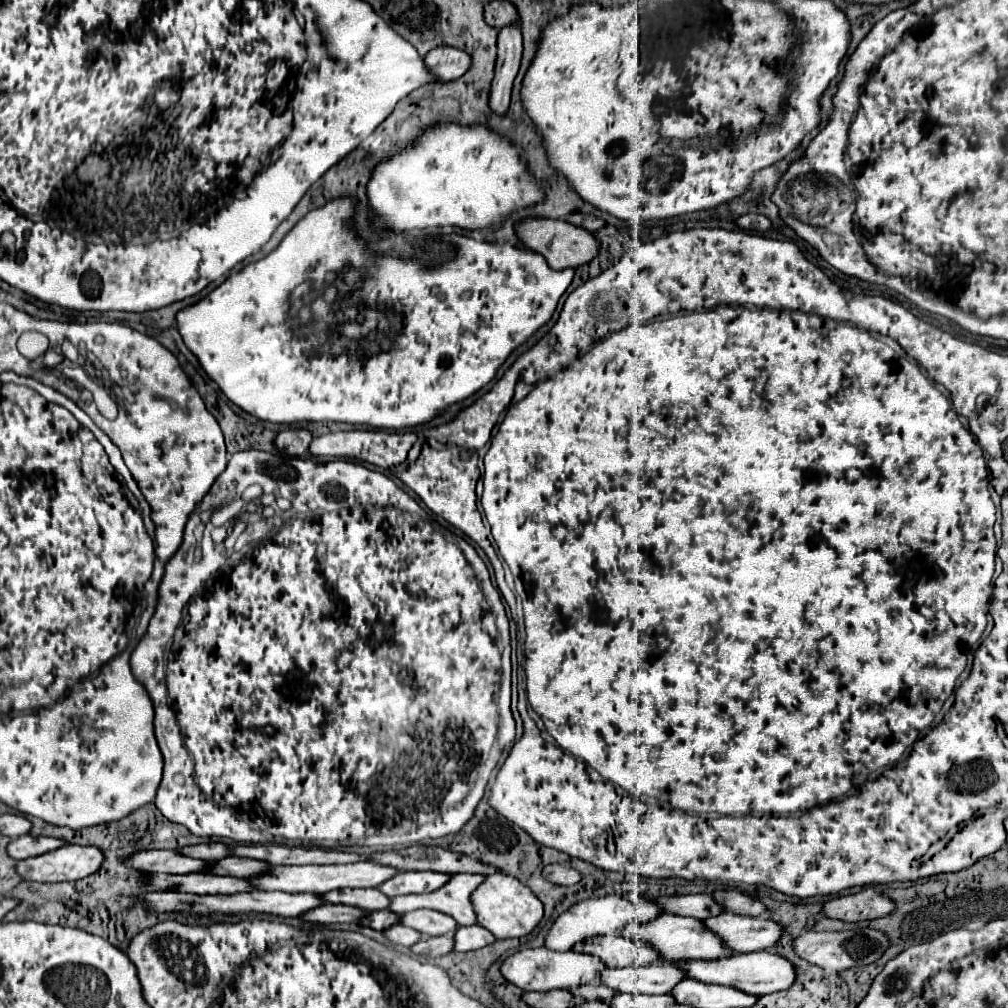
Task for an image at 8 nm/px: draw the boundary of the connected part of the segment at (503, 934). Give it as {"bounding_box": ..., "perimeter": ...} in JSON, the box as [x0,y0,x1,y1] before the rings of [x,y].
{"bounding_box":[471,873,545,939],"perimeter":[[[503,873],[485,877],[485,883],[473,893],[471,899],[477,911],[477,925],[489,929],[493,935],[497,935],[497,939],[529,935],[545,915],[543,903],[537,899],[537,895],[533,895],[533,891],[519,879]]]}

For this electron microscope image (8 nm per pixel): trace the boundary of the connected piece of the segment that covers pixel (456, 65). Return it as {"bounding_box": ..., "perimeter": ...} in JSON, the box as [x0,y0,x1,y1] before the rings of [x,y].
{"bounding_box":[425,47,471,81],"perimeter":[[[455,47],[433,49],[425,57],[427,67],[439,77],[439,81],[453,81],[463,77],[471,69],[471,57]]]}

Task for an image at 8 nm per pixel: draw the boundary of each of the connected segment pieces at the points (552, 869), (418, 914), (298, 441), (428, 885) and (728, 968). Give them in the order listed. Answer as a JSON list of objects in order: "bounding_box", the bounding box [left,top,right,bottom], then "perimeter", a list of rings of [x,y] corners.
[{"bounding_box":[543,865,581,885],"perimeter":[[[547,865],[543,867],[543,875],[557,885],[577,885],[581,881],[581,873],[571,865]]]},{"bounding_box":[401,909,457,937],"perimeter":[[[419,909],[419,911],[411,911],[401,915],[401,925],[413,927],[429,937],[433,935],[453,935],[453,931],[457,931],[457,921],[449,919],[449,915],[441,915],[439,911],[431,911],[431,909]]]},{"bounding_box":[275,429,313,457],"perimeter":[[[285,429],[277,435],[275,439],[275,445],[279,451],[293,455],[293,457],[299,457],[303,455],[305,451],[309,451],[309,445],[313,441],[313,433],[309,429]]]},{"bounding_box":[379,871,449,895],"perimeter":[[[403,871],[397,877],[385,881],[379,891],[385,895],[419,895],[437,891],[437,887],[449,883],[449,875],[445,873],[433,873],[433,871]]]},{"bounding_box":[677,951,797,995],"perimeter":[[[757,951],[757,953],[737,953],[729,959],[717,959],[717,961],[679,961],[677,963],[687,977],[691,979],[699,979],[703,983],[717,983],[717,985],[729,985],[735,987],[743,993],[749,995],[769,995],[769,993],[777,993],[777,991],[785,991],[789,989],[795,979],[797,979],[797,971],[795,967],[781,955],[773,953],[773,951]]]}]

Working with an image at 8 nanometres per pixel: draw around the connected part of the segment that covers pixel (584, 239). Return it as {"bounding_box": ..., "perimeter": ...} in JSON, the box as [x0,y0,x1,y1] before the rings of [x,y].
{"bounding_box":[517,219,599,271],"perimeter":[[[529,219],[529,221],[519,223],[517,231],[519,231],[521,241],[523,241],[529,249],[541,253],[541,255],[547,259],[547,263],[549,263],[553,269],[557,269],[557,271],[563,271],[565,267],[577,269],[577,267],[593,261],[593,259],[597,257],[597,251],[599,251],[599,241],[595,239],[593,233],[589,233],[587,229],[575,227],[575,225],[567,223],[567,221]]]}

